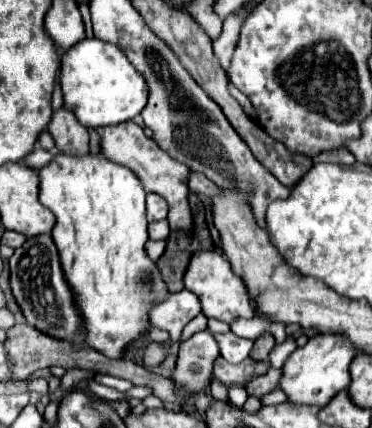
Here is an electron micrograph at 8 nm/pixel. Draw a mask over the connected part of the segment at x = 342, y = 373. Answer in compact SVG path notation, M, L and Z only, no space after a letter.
M319 334L311 338L303 348L297 348L283 366L283 378L279 388L287 394L289 402L299 406L325 406L339 390L347 390L349 378L349 364L355 356L355 348L335 334Z

